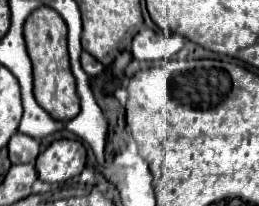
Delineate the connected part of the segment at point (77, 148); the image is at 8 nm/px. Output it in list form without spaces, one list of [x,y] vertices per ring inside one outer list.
[[[56,140],[36,158],[36,172],[42,182],[64,182],[78,176],[84,166],[86,148],[78,140]]]

